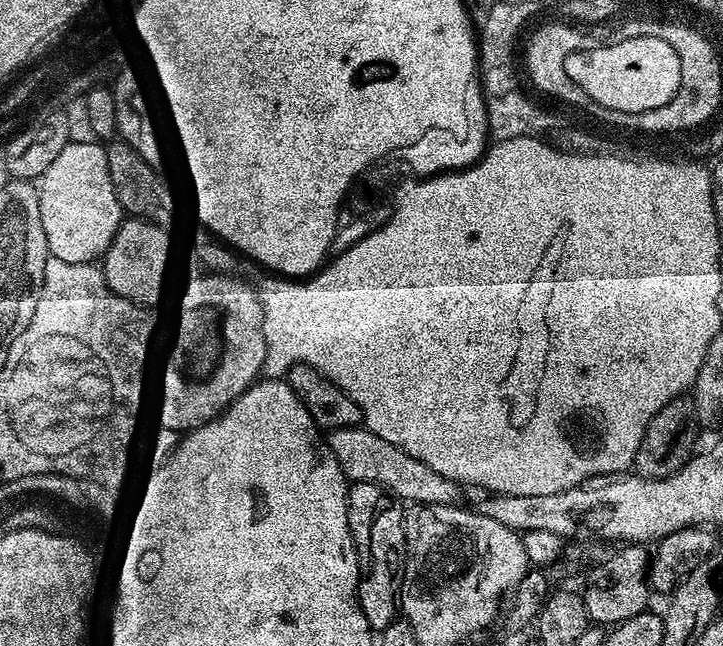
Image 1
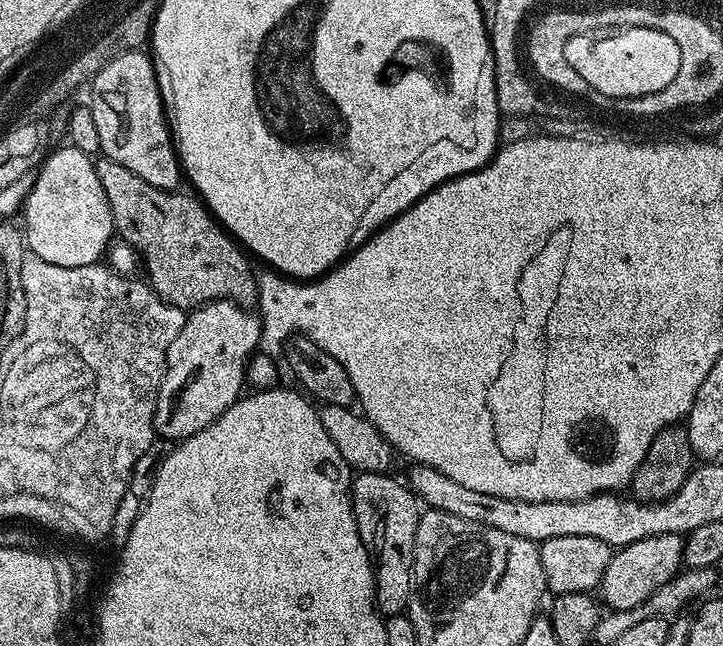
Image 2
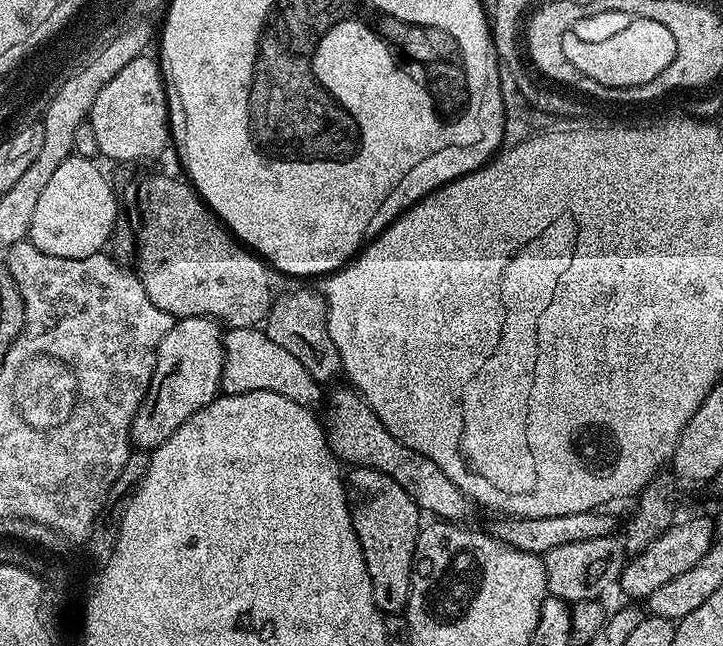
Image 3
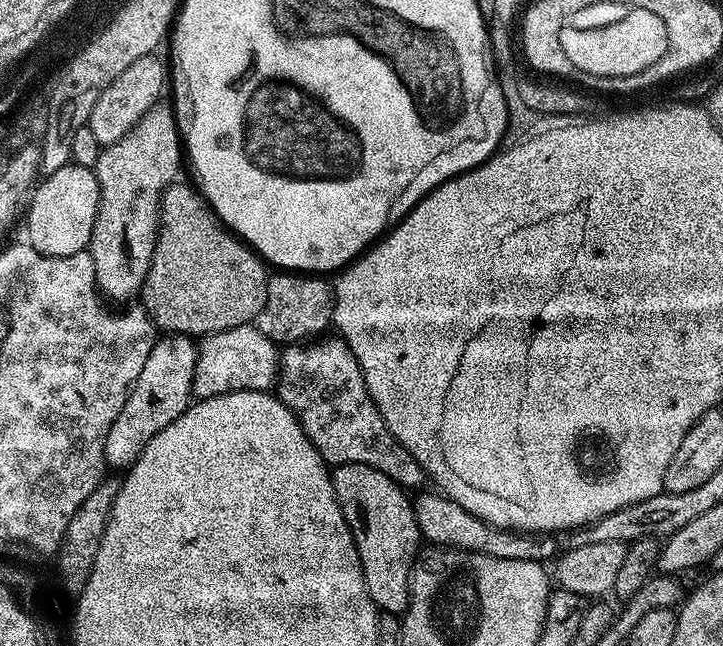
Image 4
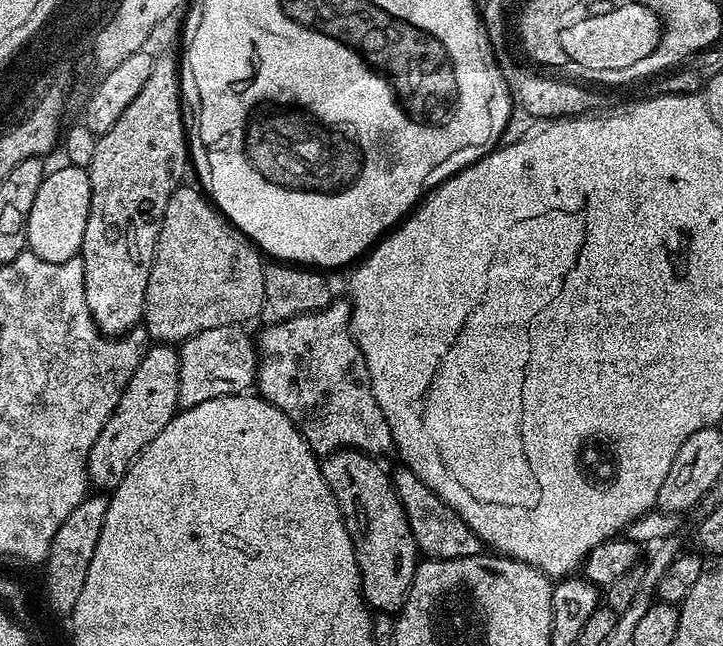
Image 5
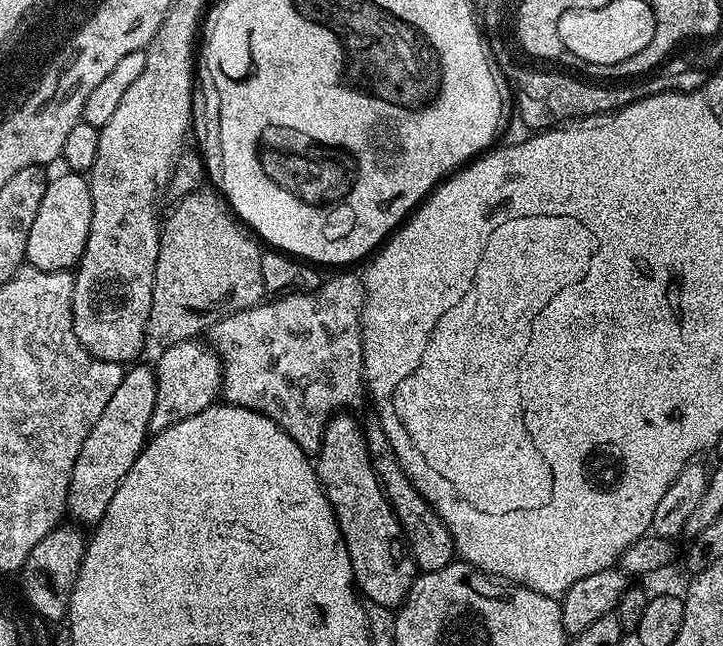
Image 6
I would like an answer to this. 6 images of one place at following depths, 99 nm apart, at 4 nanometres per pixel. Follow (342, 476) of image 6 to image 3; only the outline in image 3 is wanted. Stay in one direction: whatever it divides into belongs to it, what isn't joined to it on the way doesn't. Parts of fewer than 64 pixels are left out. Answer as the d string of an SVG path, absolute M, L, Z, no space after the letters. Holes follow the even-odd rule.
M373 468L351 469L346 476L346 491L348 493L348 509L352 515L352 525L360 539L362 554L366 558L366 566L370 574L370 586L374 590L374 602L385 614L400 614L407 609L412 585L412 559L416 549L416 539L422 527L422 513L415 502L386 474Z

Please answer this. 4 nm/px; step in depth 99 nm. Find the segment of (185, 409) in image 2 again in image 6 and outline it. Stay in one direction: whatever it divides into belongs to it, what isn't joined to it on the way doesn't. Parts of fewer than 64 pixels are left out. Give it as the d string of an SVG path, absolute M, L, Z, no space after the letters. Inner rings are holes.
M137 363L137 368L129 367L124 373L122 382L118 382L118 390L106 402L106 410L102 410L102 418L94 422L90 434L86 434L86 442L82 442L82 450L78 450L78 462L74 462L74 470L70 474L70 490L68 491L69 517L73 516L80 526L99 524L102 514L106 514L106 506L110 506L110 498L114 498L118 486L122 486L122 478L134 466L136 456L144 449L149 437L148 426L150 414L154 414L154 398L156 397L156 373L151 367Z

